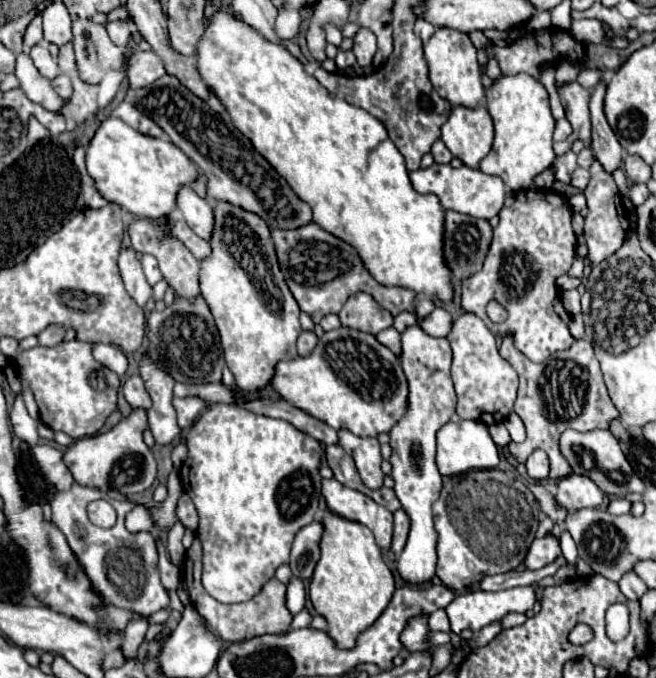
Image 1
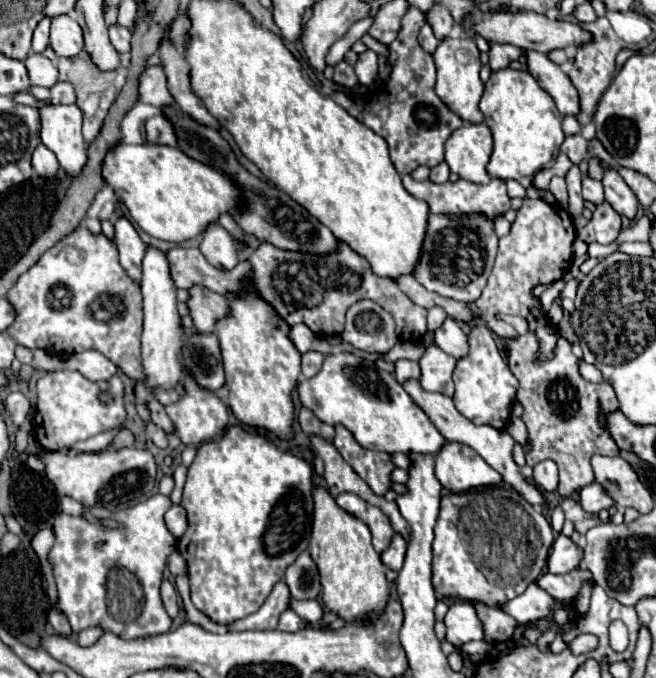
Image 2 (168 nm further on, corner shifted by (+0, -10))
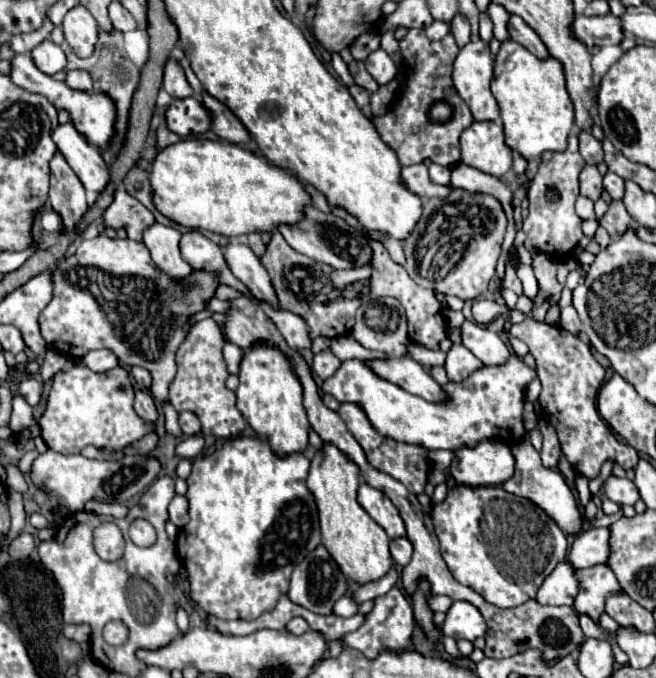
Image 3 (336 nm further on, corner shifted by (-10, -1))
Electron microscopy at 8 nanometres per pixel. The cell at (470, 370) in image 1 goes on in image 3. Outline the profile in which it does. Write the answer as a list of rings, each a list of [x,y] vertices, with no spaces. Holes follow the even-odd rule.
[[[515,353],[499,367],[483,365],[461,383],[449,383],[449,403],[429,403],[417,395],[403,391],[399,385],[375,375],[361,359],[343,361],[341,367],[323,381],[323,393],[333,395],[339,403],[355,403],[369,417],[371,425],[383,435],[401,443],[421,445],[425,449],[473,447],[483,439],[507,445],[525,437],[523,403],[525,387],[535,379],[535,371]]]

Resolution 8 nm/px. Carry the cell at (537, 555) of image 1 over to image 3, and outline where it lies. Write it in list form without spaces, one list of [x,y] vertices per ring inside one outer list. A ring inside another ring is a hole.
[[[591,527],[575,535],[573,545],[569,549],[567,559],[575,569],[593,567],[599,563],[607,563],[609,557],[609,529],[607,527]]]

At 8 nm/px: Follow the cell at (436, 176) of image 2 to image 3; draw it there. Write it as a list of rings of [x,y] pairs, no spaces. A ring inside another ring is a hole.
[[[433,163],[429,167],[429,177],[431,177],[431,181],[435,181],[439,185],[447,185],[451,179],[451,167],[439,167]]]

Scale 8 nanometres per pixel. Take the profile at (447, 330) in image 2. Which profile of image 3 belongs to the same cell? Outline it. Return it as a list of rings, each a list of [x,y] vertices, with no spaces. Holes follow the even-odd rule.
[[[463,321],[461,341],[485,365],[501,365],[509,359],[507,345],[501,341],[497,333],[489,331],[485,325]]]

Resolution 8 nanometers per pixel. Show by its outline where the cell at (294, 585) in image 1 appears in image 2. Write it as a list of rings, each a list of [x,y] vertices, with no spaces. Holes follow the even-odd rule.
[[[285,610],[281,614],[281,620],[279,620],[279,630],[281,632],[299,632],[303,626],[303,620],[293,612],[293,610]]]

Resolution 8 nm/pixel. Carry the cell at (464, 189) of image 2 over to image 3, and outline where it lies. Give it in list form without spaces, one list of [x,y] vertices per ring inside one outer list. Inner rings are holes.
[[[423,163],[403,167],[403,169],[401,169],[401,175],[403,175],[403,181],[405,181],[405,185],[409,187],[409,191],[421,195],[423,199],[431,199],[431,197],[445,199],[445,197],[451,193],[451,187],[449,187],[449,185],[431,183],[429,171],[427,171],[427,167],[425,167]]]

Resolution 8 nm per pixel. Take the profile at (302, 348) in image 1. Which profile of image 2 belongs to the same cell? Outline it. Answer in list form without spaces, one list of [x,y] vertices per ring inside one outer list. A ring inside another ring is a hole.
[[[307,352],[303,354],[303,362],[301,362],[301,374],[303,378],[313,378],[323,366],[323,354],[319,352]]]

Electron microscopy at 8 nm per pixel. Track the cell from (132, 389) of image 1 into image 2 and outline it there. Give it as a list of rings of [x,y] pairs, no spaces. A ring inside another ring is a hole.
[[[153,400],[153,402],[149,402],[149,410],[151,410],[151,422],[153,422],[153,424],[157,424],[159,428],[163,428],[167,434],[175,432],[175,424],[173,424],[171,418],[165,414],[163,404],[159,404],[157,400]]]

